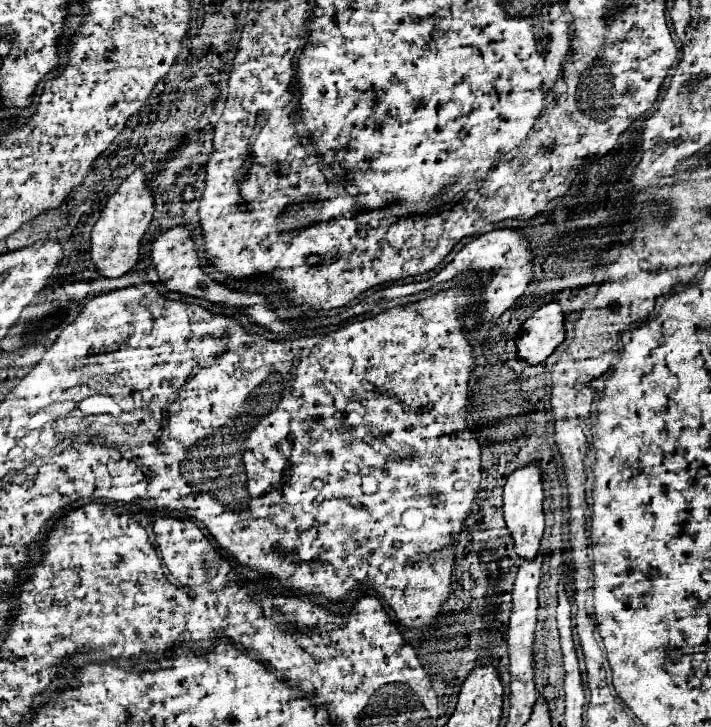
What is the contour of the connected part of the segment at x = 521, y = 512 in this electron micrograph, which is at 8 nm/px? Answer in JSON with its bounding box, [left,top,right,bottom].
[504,462,544,560]

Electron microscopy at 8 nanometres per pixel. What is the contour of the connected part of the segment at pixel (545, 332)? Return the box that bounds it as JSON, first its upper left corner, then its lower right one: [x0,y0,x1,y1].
[518,300,566,364]

